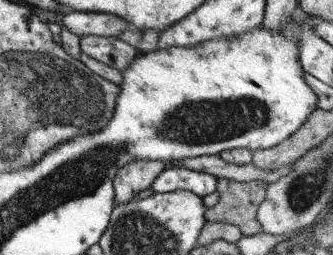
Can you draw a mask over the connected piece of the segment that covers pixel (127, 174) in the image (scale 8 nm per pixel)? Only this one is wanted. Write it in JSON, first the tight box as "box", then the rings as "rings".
{"box":[113,160,169,205],"rings":[[[134,160],[128,162],[113,178],[116,205],[126,204],[142,190],[151,188],[154,179],[169,165],[163,160]]]}

